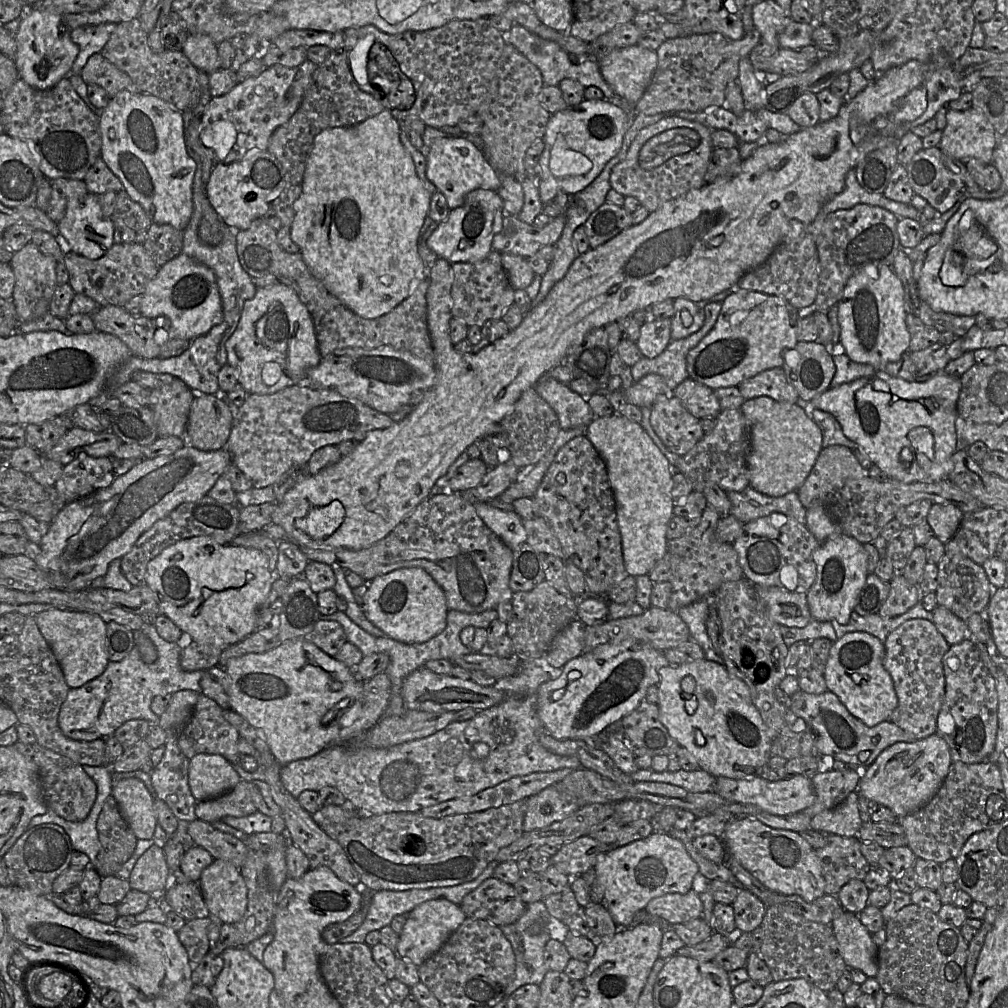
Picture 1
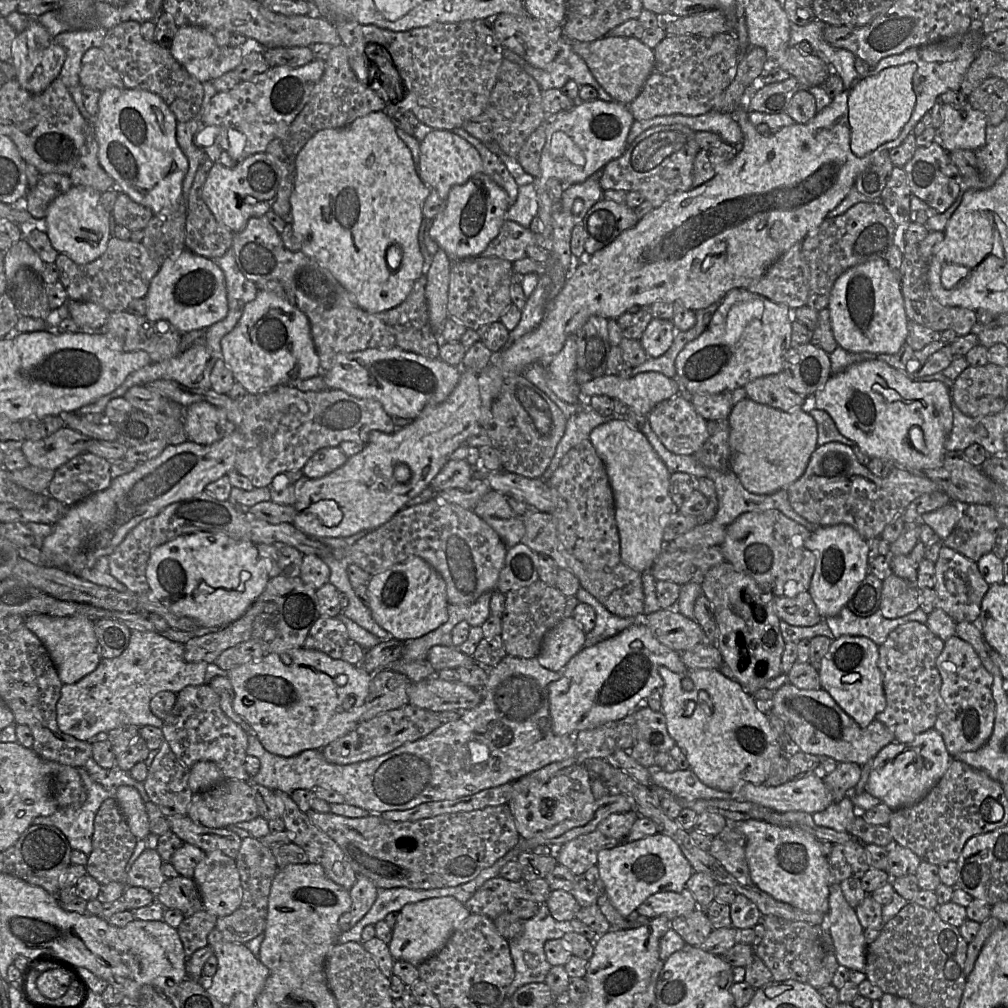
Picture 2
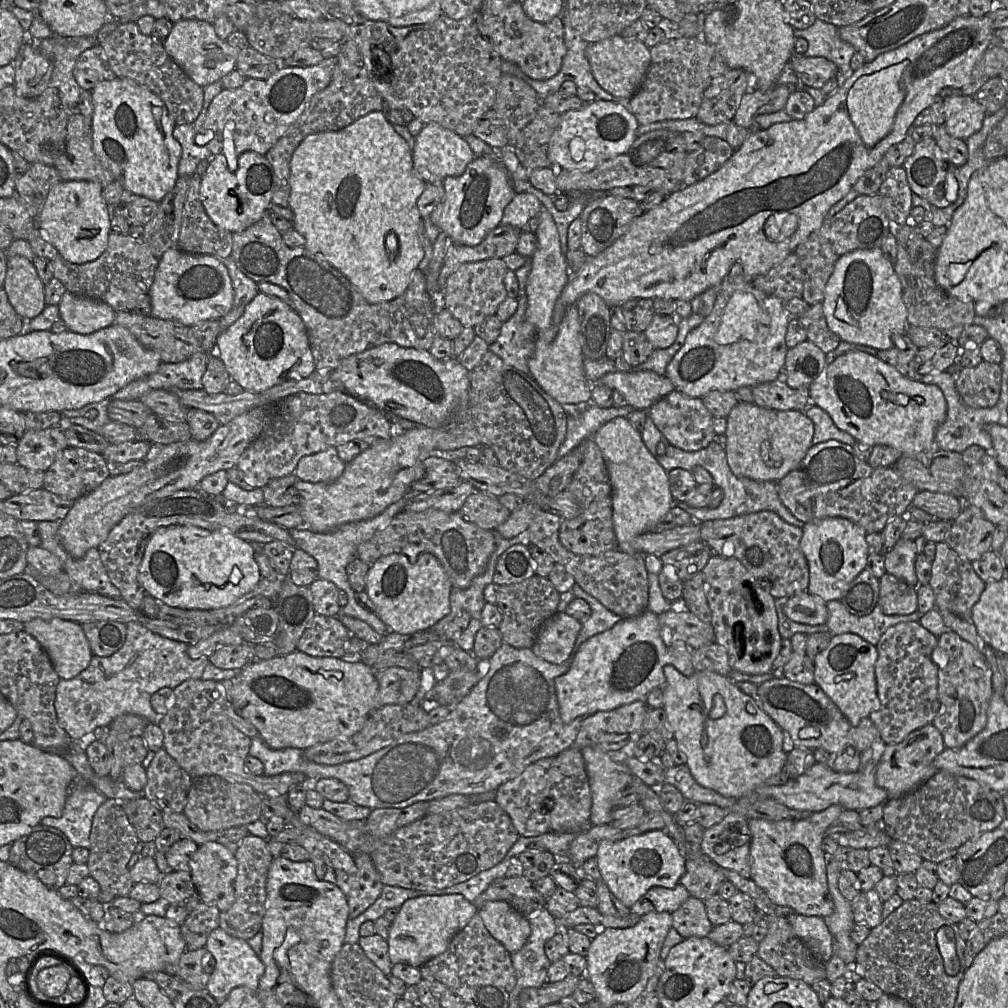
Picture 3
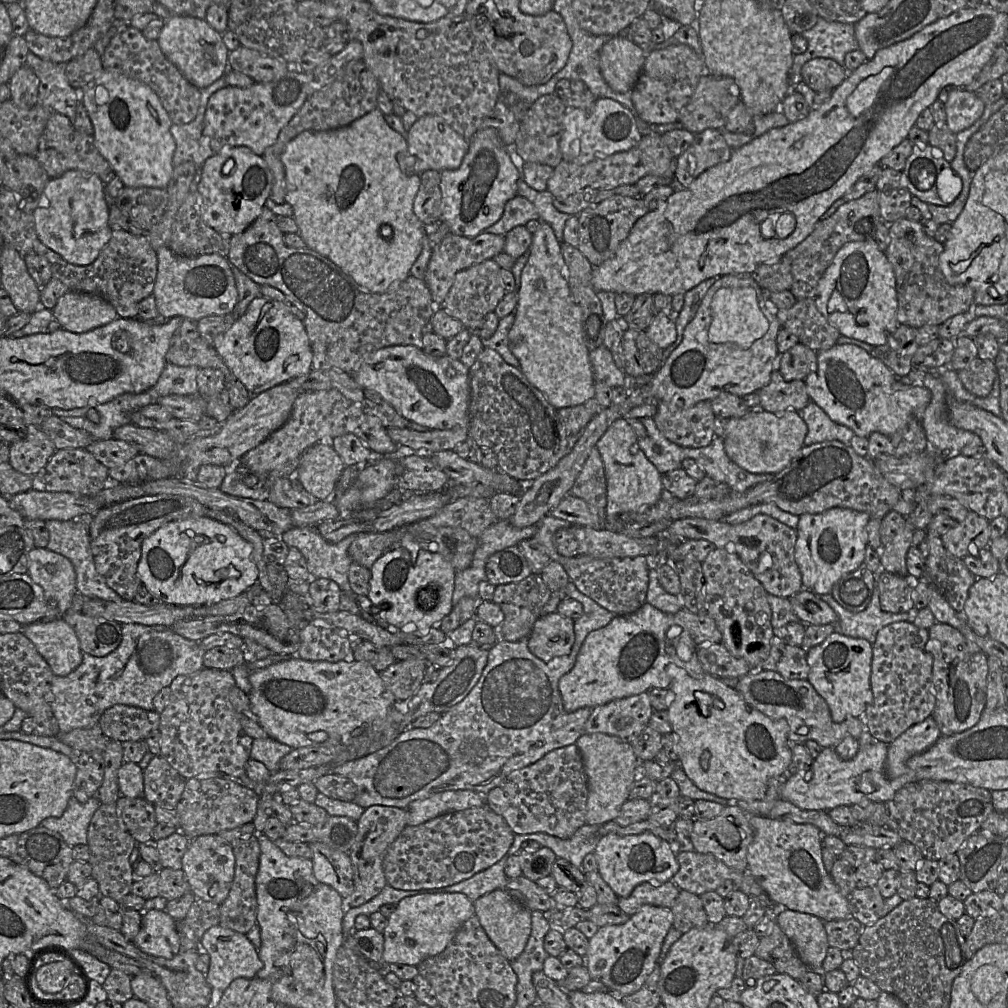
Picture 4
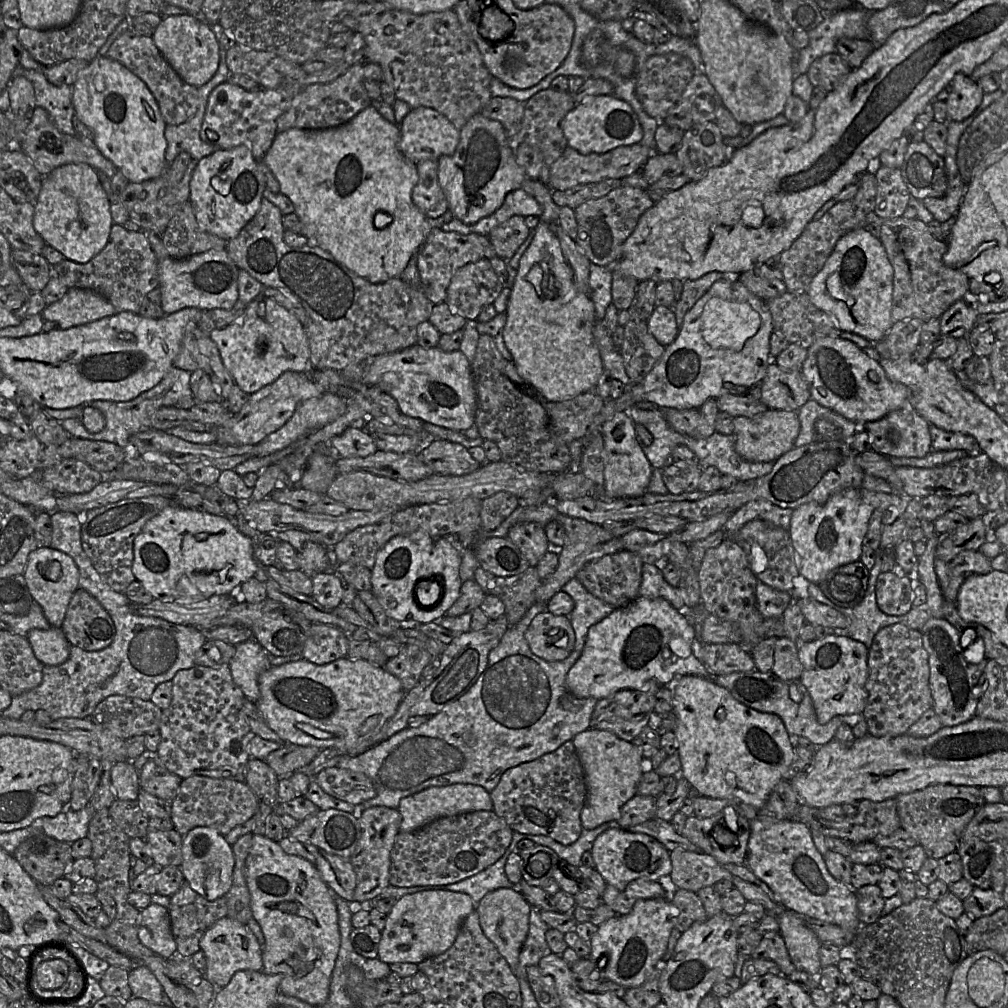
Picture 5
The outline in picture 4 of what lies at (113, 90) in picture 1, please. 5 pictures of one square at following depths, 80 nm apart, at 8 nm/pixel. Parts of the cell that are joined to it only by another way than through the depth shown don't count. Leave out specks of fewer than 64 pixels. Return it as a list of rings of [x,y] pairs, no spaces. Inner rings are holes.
[[[90,48],[83,55],[67,62],[65,74],[74,89],[81,89],[100,76],[104,70],[101,55],[95,48]]]

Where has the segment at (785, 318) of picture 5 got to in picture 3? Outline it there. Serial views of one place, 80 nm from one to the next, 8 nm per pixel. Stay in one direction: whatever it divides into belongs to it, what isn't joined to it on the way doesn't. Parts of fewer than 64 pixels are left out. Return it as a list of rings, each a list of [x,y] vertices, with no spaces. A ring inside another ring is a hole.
[[[821,303],[810,305],[803,314],[796,318],[805,329],[807,340],[814,343],[825,354],[838,347],[841,339],[829,329]]]

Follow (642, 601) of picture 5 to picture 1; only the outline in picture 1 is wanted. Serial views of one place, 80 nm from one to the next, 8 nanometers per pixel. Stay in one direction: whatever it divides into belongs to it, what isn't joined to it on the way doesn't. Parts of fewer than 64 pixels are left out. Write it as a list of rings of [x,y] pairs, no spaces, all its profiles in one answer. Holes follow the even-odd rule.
[[[635,639],[583,652],[563,666],[559,678],[538,688],[537,713],[544,730],[557,740],[596,739],[638,707],[648,688],[659,684],[659,670],[667,665],[662,651]]]

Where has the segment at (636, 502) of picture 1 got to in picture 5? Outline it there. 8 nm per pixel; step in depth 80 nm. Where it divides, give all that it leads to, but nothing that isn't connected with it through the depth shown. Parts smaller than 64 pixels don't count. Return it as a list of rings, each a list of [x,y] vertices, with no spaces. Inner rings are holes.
[[[625,411],[618,412],[604,423],[604,497],[608,499],[635,498],[647,492],[653,467],[638,443],[634,422]]]

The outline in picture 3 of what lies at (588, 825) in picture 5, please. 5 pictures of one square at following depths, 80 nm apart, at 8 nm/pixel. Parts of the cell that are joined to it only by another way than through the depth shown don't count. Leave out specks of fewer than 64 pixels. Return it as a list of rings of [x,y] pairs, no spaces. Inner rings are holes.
[[[584,747],[580,752],[585,763],[592,797],[589,823],[592,826],[609,824],[611,813],[614,810],[614,799],[625,788],[632,786],[633,777],[635,776],[630,772],[625,763],[614,761],[605,752],[591,747]]]

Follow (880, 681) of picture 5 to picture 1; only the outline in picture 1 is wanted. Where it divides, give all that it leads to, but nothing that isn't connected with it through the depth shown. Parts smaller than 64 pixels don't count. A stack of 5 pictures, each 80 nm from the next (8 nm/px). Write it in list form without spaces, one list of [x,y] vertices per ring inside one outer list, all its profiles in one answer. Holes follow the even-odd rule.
[[[921,618],[905,621],[884,642],[883,665],[889,672],[898,705],[889,721],[920,740],[936,733],[937,718],[945,696],[943,657],[950,645],[937,630],[933,622]]]

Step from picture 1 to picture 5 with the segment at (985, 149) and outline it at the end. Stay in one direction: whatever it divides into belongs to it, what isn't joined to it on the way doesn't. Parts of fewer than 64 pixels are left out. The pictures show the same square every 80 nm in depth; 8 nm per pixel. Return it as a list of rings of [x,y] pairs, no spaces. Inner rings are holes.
[[[955,74],[946,100],[948,121],[960,122],[970,117],[981,104],[983,95],[979,83],[970,76]]]

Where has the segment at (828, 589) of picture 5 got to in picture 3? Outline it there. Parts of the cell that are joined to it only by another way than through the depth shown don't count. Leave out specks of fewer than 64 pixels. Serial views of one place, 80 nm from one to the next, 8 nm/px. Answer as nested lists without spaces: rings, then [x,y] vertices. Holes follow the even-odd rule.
[[[864,568],[860,574],[847,585],[839,601],[856,616],[870,614],[879,601],[879,579],[869,568]]]

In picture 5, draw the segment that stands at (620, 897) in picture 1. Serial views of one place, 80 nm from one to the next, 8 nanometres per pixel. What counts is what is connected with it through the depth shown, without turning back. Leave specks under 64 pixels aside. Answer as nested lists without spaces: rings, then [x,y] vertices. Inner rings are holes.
[[[620,827],[605,830],[595,839],[590,850],[595,869],[605,880],[618,890],[624,890],[633,880],[645,878],[659,881],[662,876],[670,875],[672,864],[669,851],[658,840],[643,833],[632,833]]]

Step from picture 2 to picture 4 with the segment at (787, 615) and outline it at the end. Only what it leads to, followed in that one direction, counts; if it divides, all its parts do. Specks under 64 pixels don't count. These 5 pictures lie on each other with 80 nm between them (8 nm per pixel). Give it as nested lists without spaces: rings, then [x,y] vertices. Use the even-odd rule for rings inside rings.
[[[802,589],[789,599],[796,616],[810,625],[835,624],[838,621],[838,615],[834,610],[806,589]]]

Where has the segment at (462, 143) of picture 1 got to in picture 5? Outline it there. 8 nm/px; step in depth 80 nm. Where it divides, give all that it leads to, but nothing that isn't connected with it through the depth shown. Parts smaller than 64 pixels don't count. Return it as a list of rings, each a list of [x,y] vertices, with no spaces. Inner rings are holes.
[[[430,107],[411,108],[400,129],[400,148],[412,162],[452,155],[460,140],[459,130]]]

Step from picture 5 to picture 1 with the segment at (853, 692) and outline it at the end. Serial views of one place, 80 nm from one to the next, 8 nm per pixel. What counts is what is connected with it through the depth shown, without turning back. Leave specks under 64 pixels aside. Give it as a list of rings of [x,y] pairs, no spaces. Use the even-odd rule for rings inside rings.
[[[866,632],[846,633],[842,638],[833,642],[823,673],[828,690],[837,695],[847,710],[868,727],[889,721],[898,705],[893,680],[883,665],[884,655],[884,643],[878,638]]]

